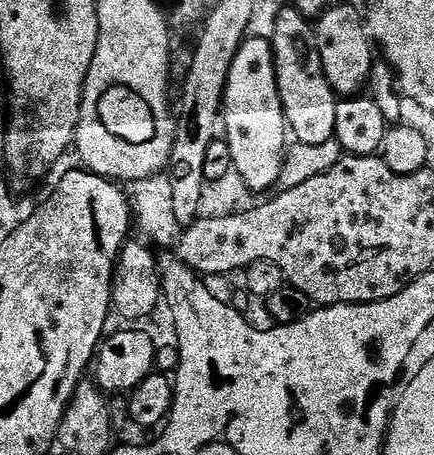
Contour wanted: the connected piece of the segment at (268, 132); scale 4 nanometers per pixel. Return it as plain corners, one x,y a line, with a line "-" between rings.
250,37
239,47
226,77
220,123
223,128
226,126
224,140
231,151
230,166
233,174
242,179
251,193
264,191
274,182
278,183
283,174
288,128
276,81
274,48
269,38

